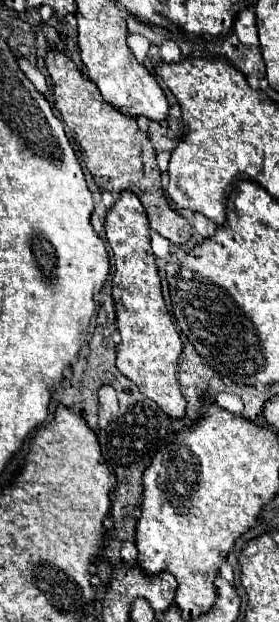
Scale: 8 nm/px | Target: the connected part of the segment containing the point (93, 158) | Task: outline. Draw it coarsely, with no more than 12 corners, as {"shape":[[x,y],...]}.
{"shape":[[48,52],[64,124],[96,186],[134,192],[172,244],[192,228],[170,208],[156,150],[64,54]]}

